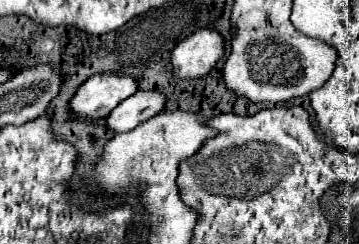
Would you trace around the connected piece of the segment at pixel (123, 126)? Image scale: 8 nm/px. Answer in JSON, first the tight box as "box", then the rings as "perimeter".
{"box":[108,90,166,132],"perimeter":[[[138,90],[124,102],[120,102],[108,116],[108,126],[116,132],[130,132],[138,124],[160,114],[166,106],[166,96],[162,92],[142,92]]]}

